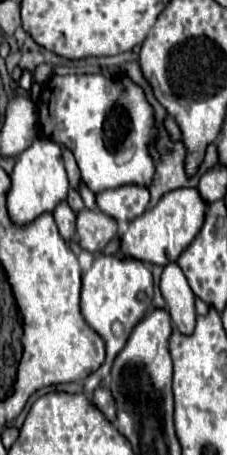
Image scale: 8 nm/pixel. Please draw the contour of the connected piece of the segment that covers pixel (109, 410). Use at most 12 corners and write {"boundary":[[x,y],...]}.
{"boundary":[[109,386],[95,388],[91,396],[111,422],[115,422],[117,408]]}

